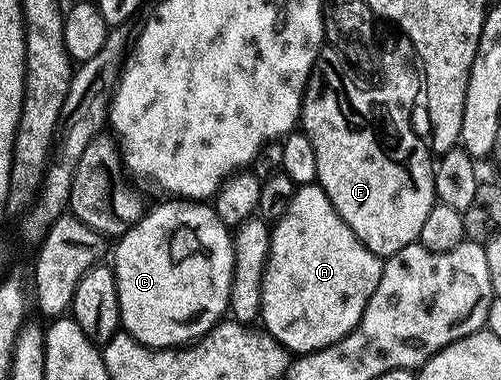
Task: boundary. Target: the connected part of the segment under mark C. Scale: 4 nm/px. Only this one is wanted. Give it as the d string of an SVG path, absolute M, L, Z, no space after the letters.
M171 201L175 203L160 202L152 206L146 215L136 224L128 226L124 235L118 236L113 247L113 270L115 284L117 285L117 297L119 298L119 321L122 330L134 337L138 343L152 349L175 349L180 345L190 344L192 341L204 336L216 323L220 322L228 314L231 302L231 274L233 273L233 235L223 222L217 217L214 206L204 205L199 201Z

